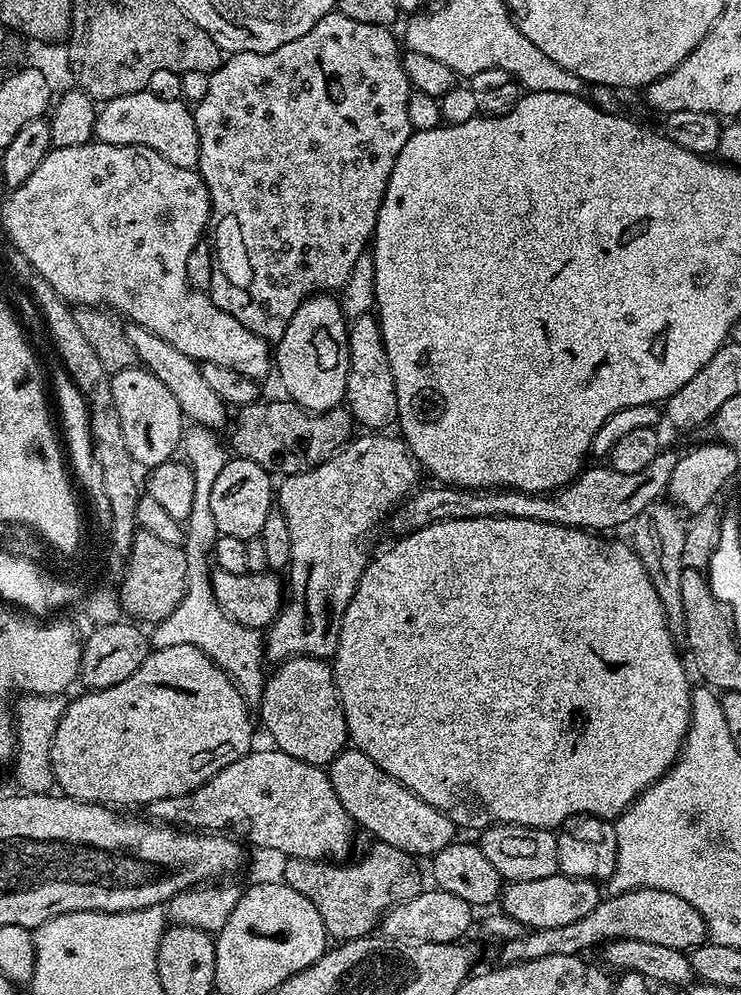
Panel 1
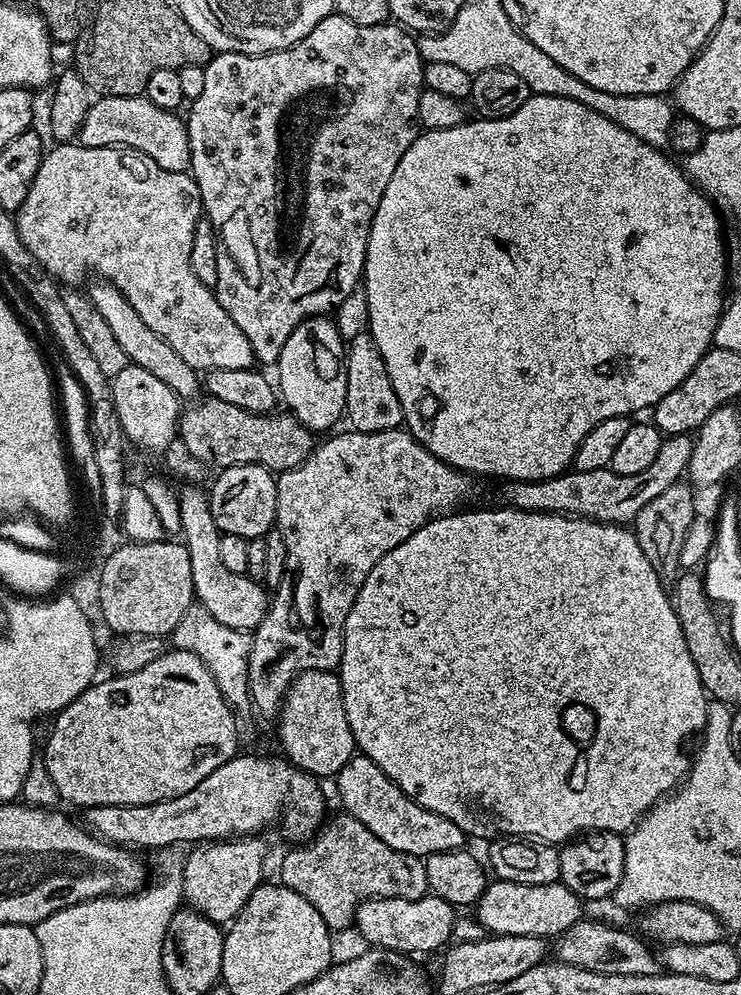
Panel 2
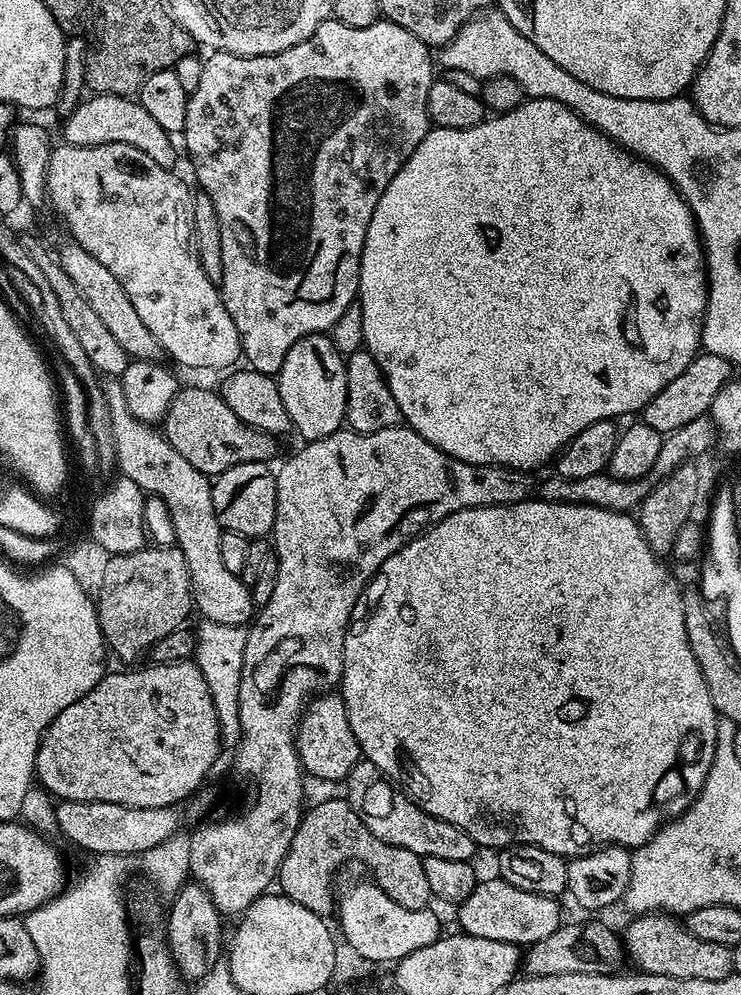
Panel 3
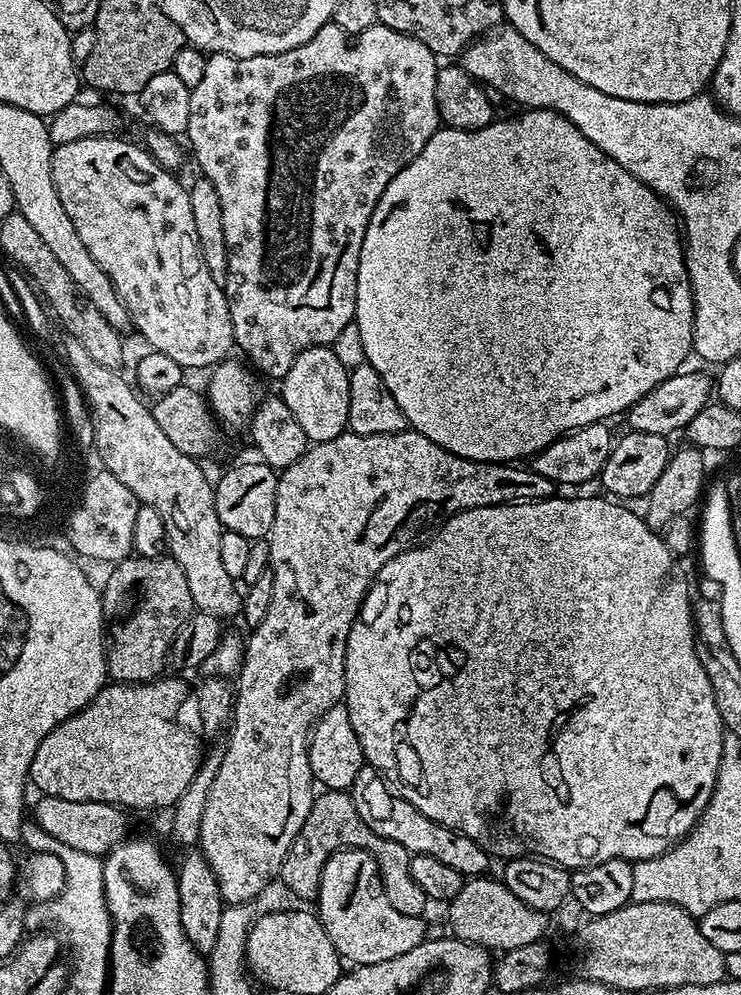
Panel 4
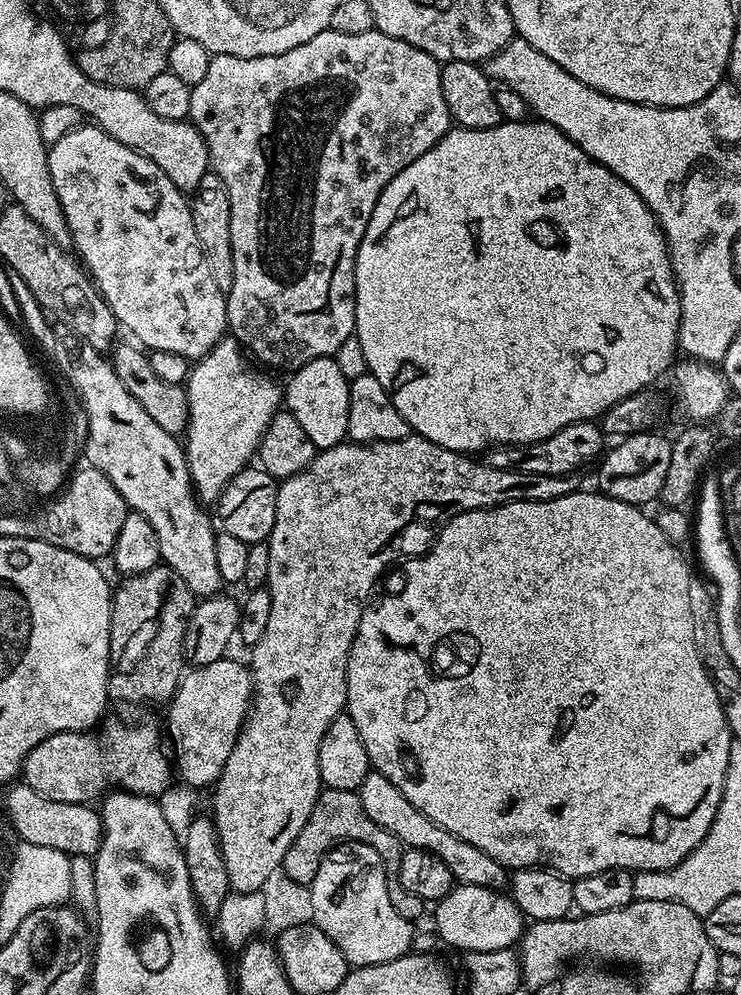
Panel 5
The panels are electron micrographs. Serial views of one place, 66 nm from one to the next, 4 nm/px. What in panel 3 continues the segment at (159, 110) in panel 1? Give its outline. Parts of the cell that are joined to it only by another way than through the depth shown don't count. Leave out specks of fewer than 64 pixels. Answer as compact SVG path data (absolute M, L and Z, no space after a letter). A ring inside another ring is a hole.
M89 95L80 101L70 115L63 117L63 143L73 144L79 148L102 146L103 144L125 144L142 150L158 166L172 168L176 160L176 148L172 145L173 137L135 99L127 96Z

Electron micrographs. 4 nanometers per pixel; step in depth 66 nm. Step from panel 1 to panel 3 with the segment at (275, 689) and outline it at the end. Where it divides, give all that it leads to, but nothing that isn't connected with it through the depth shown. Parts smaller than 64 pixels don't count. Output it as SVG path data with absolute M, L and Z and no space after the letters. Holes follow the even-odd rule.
M332 690L317 695L305 708L304 715L300 718L300 725L296 727L295 738L300 764L309 777L317 776L320 780L347 781L350 770L354 770L354 766L362 758L360 747L354 738L354 730L350 730L350 718L346 718L344 697Z

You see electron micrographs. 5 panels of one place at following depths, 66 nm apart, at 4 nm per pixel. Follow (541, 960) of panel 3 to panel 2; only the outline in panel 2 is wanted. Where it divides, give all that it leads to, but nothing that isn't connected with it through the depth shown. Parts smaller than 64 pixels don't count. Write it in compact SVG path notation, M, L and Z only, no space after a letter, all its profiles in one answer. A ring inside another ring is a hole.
M580 919L555 941L554 956L559 963L594 970L598 974L618 974L619 976L645 976L658 974L662 970L661 957L657 953L655 956L647 948L649 945L635 931L632 933L624 928L611 928L600 920L588 919Z

